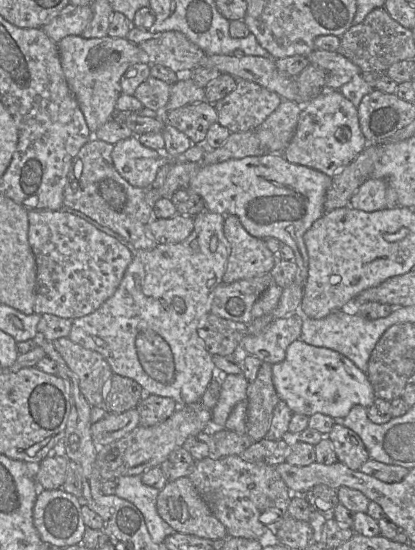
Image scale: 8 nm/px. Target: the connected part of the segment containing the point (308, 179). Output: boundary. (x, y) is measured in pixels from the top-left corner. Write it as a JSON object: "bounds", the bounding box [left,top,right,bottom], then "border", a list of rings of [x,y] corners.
{"bounds":[188,153,332,288],"border":[[[264,153],[205,165],[190,180],[188,188],[202,197],[205,210],[222,215],[235,215],[251,236],[261,239],[274,237],[288,245],[293,250],[297,266],[295,283],[303,288],[308,276],[308,254],[303,236],[324,213],[323,204],[331,181],[332,177],[320,171],[288,162],[282,153]]]}

